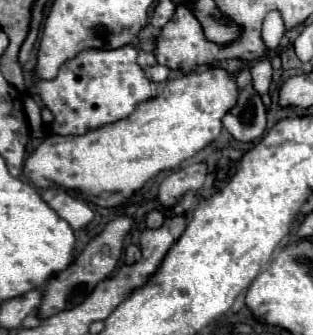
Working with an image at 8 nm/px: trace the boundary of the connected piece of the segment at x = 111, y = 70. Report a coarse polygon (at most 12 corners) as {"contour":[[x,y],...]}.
{"contour":[[83,49],[33,83],[49,131],[83,135],[155,97],[137,51]]}

